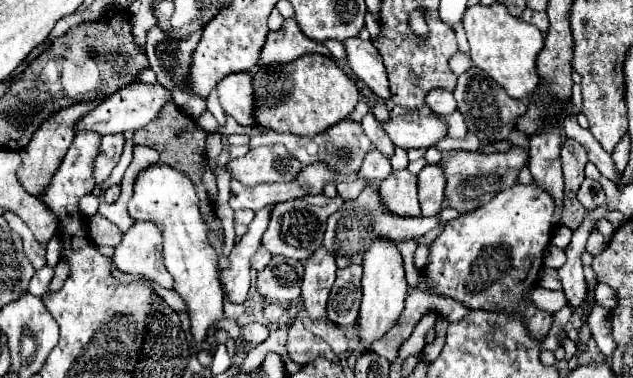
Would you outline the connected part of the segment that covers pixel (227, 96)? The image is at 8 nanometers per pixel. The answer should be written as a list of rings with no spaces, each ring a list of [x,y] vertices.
[[[250,72],[228,74],[218,82],[216,90],[226,114],[230,114],[240,126],[262,130],[254,116],[254,86]]]

